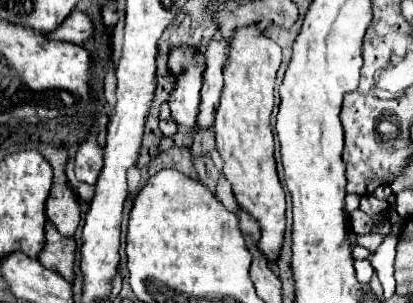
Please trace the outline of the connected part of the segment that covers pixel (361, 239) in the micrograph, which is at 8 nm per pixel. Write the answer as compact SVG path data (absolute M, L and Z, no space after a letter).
M369 232L369 234L357 234L355 244L357 244L357 246L365 246L365 248L369 248L371 252L375 252L377 246L381 244L381 240L383 240L381 234L373 234L373 232Z

